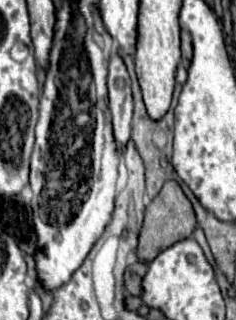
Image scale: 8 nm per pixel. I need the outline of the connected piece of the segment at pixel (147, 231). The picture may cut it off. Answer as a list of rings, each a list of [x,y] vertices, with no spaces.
[[[167,181],[163,185],[163,189],[159,191],[159,195],[149,203],[149,207],[145,207],[145,219],[143,219],[143,227],[139,233],[139,247],[137,247],[137,259],[139,261],[153,261],[155,255],[159,251],[163,251],[165,247],[189,237],[193,233],[197,225],[193,207],[189,203],[189,199],[183,195],[181,187],[177,181]]]

